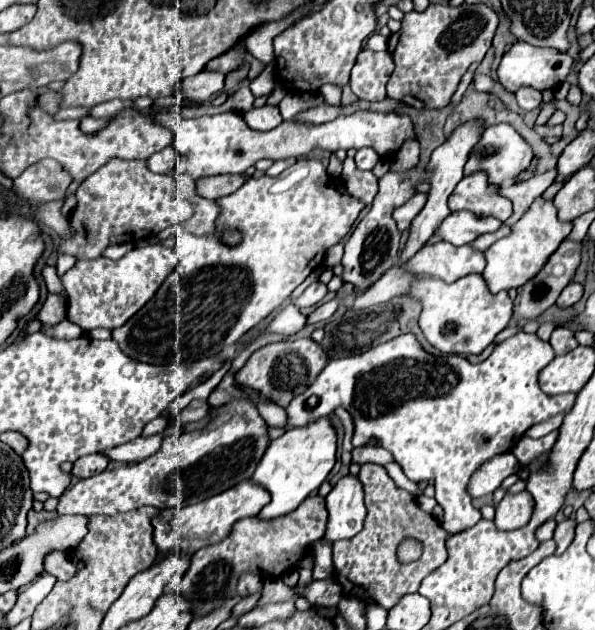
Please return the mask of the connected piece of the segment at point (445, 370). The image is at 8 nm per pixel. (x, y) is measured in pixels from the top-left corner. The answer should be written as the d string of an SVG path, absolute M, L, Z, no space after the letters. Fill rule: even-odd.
M519 332L513 338L497 344L491 356L481 364L471 364L457 354L431 356L419 350L419 342L413 334L403 334L395 340L389 340L387 344L369 348L359 356L331 360L307 390L285 406L287 426L305 426L309 420L329 416L329 412L333 412L337 406L343 406L355 420L353 446L369 446L371 440L375 440L377 446L391 452L393 460L403 468L409 480L415 482L433 478L435 500L445 510L441 526L449 536L453 536L481 520L481 512L473 508L471 496L467 492L473 472L493 456L511 452L517 440L533 424L543 422L559 412L569 412L575 404L575 396L571 394L547 396L539 388L537 374L553 358L555 352L549 342L525 332Z

